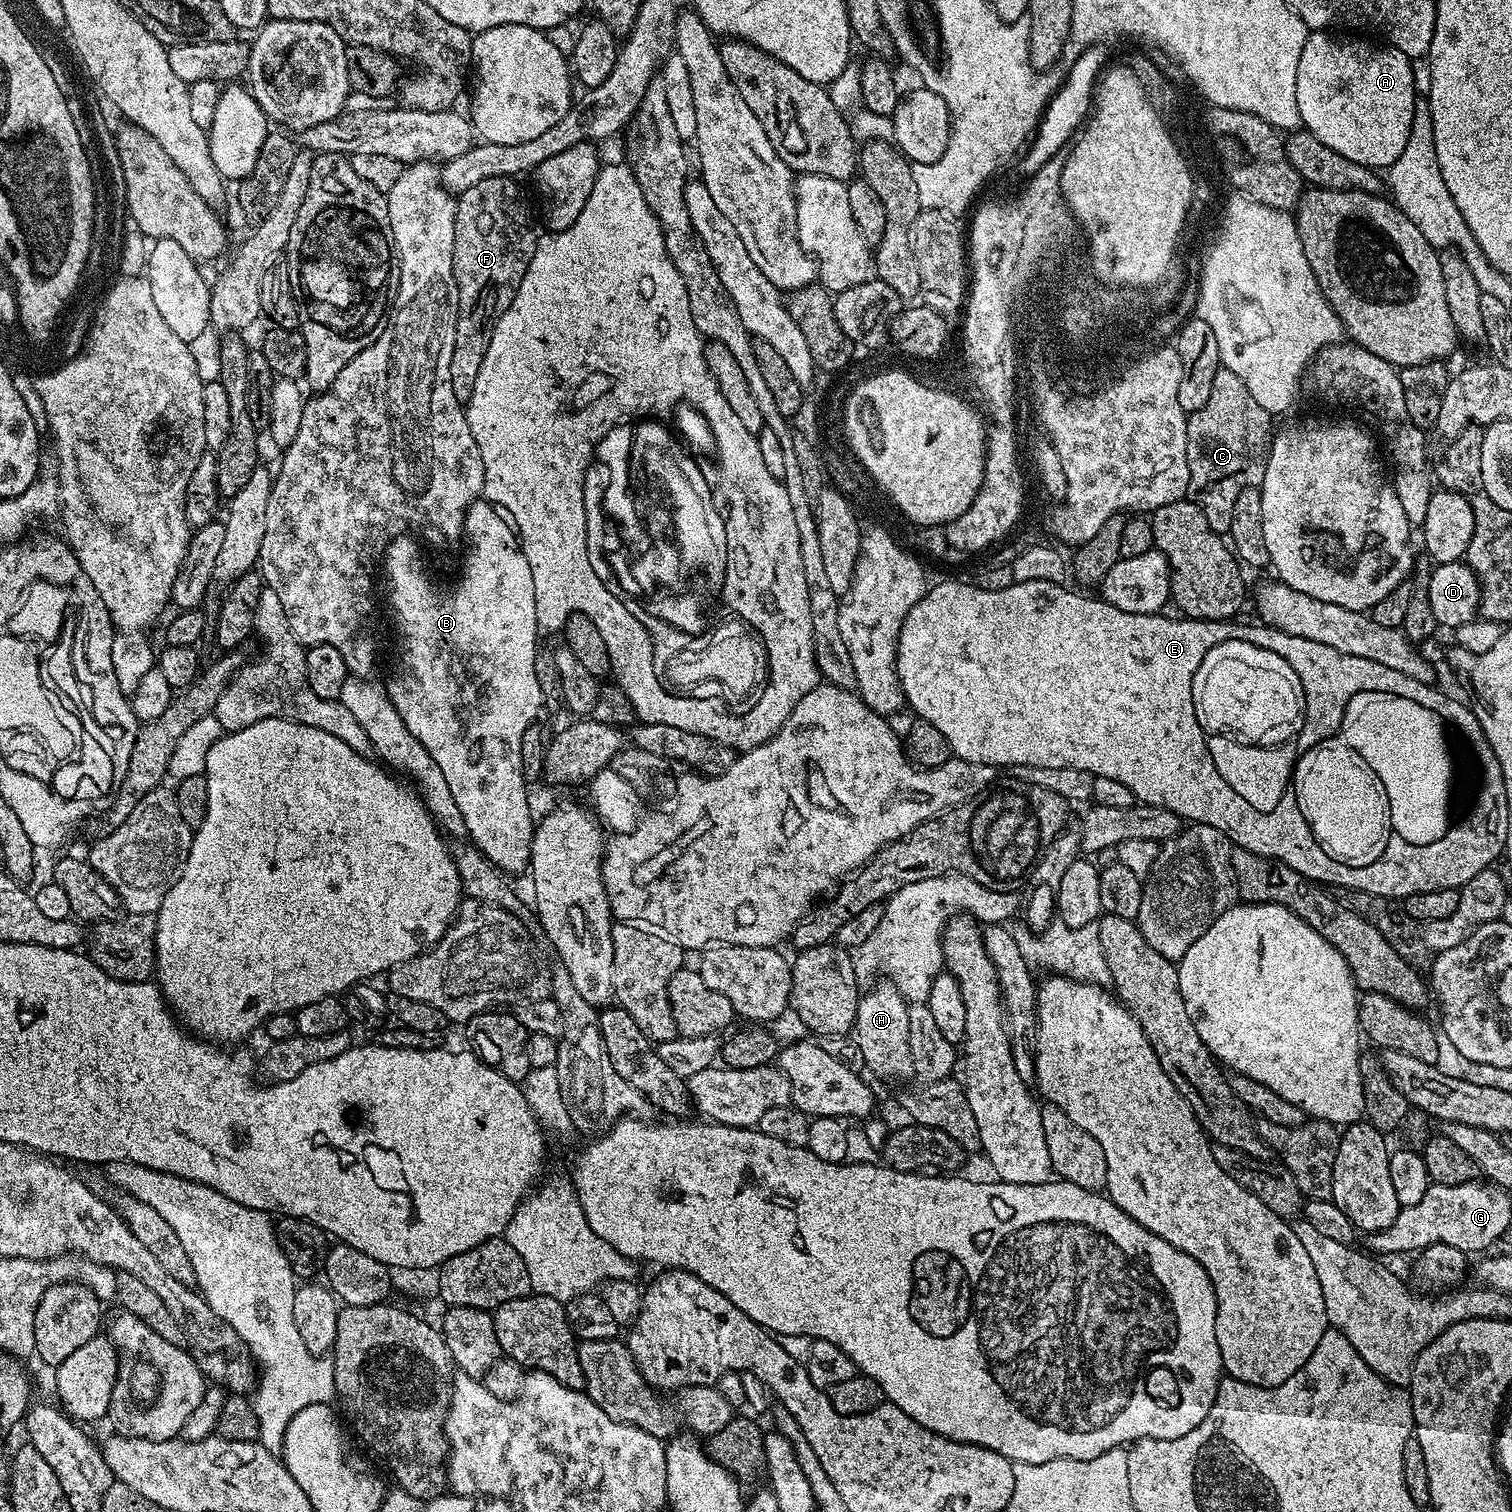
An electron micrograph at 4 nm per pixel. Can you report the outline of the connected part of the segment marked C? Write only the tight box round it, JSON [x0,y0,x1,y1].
[1186,367,1273,534]

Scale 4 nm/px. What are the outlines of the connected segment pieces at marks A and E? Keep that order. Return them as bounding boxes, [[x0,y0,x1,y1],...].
[[1296,30,1418,170],[896,578,1510,902]]

